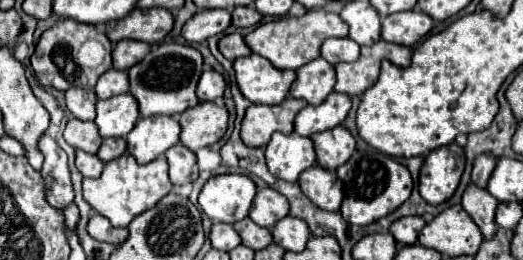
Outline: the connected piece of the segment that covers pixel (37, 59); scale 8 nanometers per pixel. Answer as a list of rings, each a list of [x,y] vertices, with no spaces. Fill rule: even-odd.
[[[70,18],[58,20],[52,28],[48,28],[48,30],[40,36],[38,46],[36,46],[34,54],[32,54],[32,68],[34,68],[36,78],[40,80],[40,84],[42,84],[42,86],[52,86],[52,88],[56,88],[56,90],[94,88],[98,76],[110,68],[110,50],[112,50],[112,48],[110,48],[110,40],[106,38],[106,34],[100,32],[100,42],[104,44],[104,48],[106,48],[106,52],[108,52],[104,64],[100,64],[100,66],[94,68],[94,70],[92,70],[92,68],[86,68],[86,66],[80,66],[80,64],[78,64],[78,50],[80,50],[80,46],[82,46],[86,40],[90,40],[90,38],[98,38],[96,26],[92,26],[92,24],[78,24],[78,22],[70,20]]]

